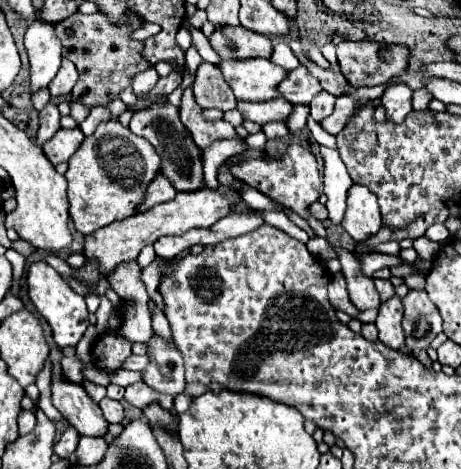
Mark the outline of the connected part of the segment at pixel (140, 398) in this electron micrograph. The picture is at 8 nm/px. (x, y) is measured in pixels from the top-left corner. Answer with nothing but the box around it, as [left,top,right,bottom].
[124,381,174,409]

